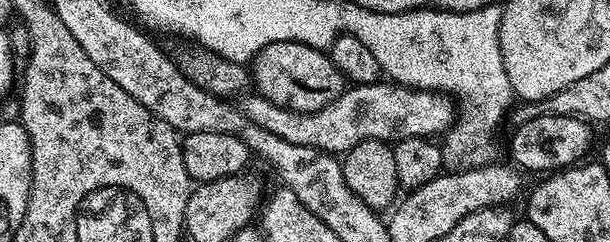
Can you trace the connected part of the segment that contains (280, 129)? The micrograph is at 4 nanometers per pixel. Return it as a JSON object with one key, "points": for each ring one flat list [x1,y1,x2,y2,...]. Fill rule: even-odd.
{"points":[[387,80,348,85,337,100,313,112,286,110,262,98,257,92,248,93,247,96,241,103,241,109,257,128,273,132,273,136,289,144,312,146,336,156,367,139,390,143,400,138,439,136,454,126,457,117,457,102,451,95,392,84]]}

